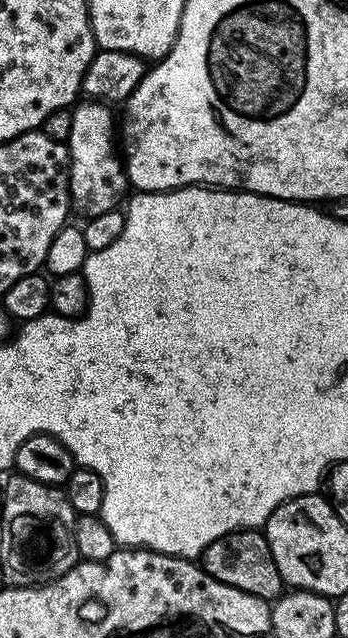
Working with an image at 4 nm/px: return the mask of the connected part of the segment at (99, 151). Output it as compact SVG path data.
M87 99L82 103L74 106L71 134L65 137L65 144L71 156L69 166L71 204L76 214L83 213L84 218L89 218L105 215L105 211L110 209L120 208L121 202L128 196L129 182L125 162L117 148L116 114L114 117L107 110L110 108L102 101Z

